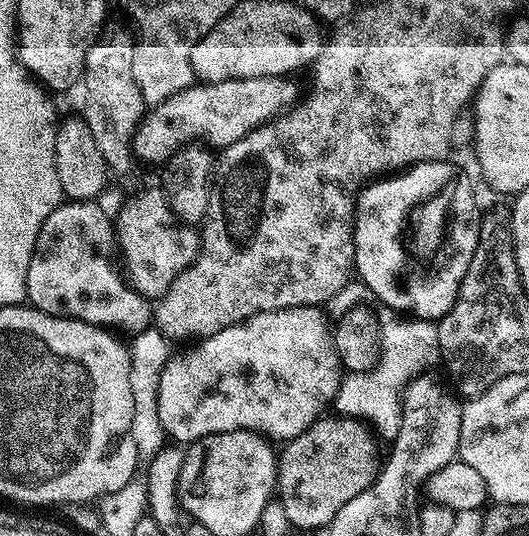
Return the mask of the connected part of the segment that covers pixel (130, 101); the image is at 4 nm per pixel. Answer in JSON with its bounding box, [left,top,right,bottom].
[82,33,146,170]

